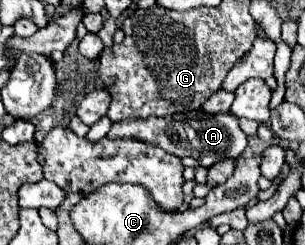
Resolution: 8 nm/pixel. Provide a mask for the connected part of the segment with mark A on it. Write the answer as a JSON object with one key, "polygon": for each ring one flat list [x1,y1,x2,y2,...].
{"polygon":[[188,111,188,113,174,113,168,117,148,117,148,119,124,119,122,123,112,123,108,131,108,139,138,139,150,145,164,149,166,153,178,157,196,157,200,159,202,167,212,167,218,159,238,159,240,153,246,149,246,133,238,127,238,121,230,113,222,115,208,115,202,111]]}

